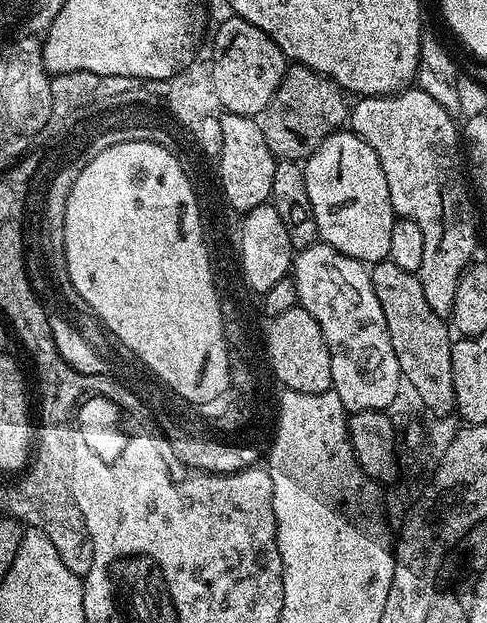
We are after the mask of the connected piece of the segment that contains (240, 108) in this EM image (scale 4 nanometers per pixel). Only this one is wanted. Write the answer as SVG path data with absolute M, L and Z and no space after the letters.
M227 16L227 19L215 30L215 51L209 54L209 60L213 64L213 88L216 89L218 105L226 112L247 117L262 115L269 100L273 100L273 92L281 84L289 65L289 59L283 55L281 48L261 28L249 24L249 20Z

